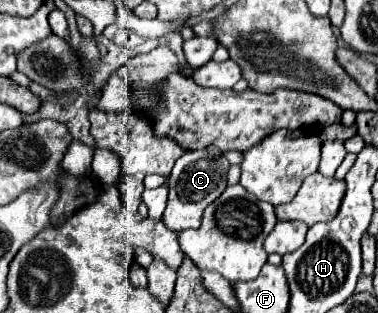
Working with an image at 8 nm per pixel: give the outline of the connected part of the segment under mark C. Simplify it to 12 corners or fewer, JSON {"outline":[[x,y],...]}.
{"outline":[[187,151],[169,175],[171,231],[197,229],[225,191],[229,161]]}

